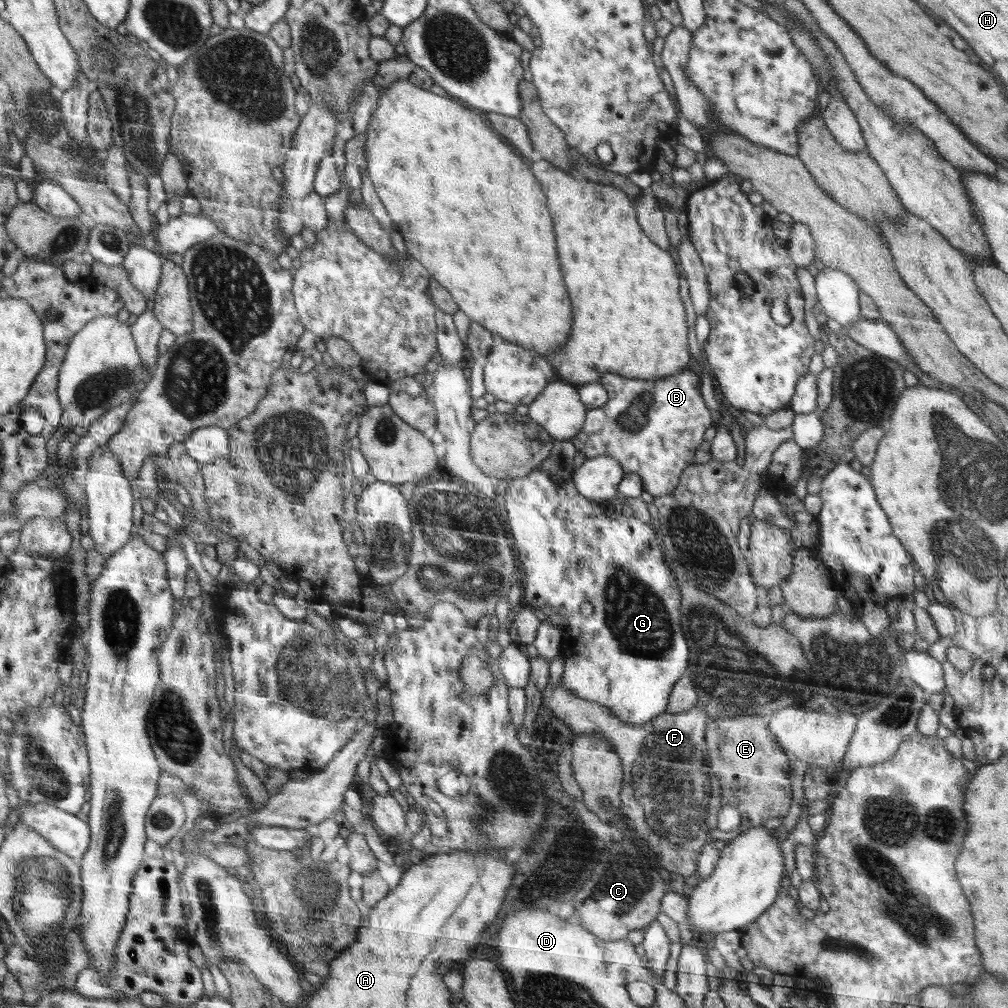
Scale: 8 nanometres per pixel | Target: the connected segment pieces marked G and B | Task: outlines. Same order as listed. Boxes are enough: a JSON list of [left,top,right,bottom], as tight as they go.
[[503,468,691,724],[571,369,714,498]]

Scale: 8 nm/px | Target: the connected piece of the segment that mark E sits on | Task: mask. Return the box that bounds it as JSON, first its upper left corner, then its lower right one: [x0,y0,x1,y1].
[706,714,792,829]

